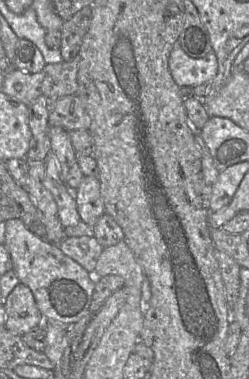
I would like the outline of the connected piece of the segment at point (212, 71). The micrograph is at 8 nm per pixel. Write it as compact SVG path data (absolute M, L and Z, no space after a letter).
M176 42L168 58L168 67L179 87L196 87L209 84L214 79L218 71L218 62L213 51L201 59L191 58Z

